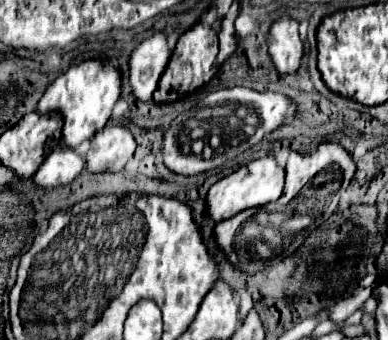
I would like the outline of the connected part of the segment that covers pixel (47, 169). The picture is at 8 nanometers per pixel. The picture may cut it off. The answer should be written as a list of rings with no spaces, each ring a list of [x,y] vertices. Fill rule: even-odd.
[[[55,146],[55,150],[47,156],[43,166],[33,176],[35,184],[43,188],[53,188],[59,184],[69,184],[83,168],[87,160],[75,148],[69,146]]]

